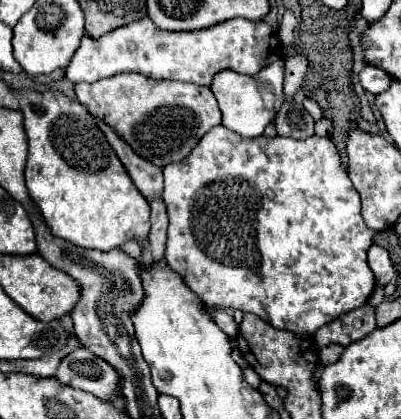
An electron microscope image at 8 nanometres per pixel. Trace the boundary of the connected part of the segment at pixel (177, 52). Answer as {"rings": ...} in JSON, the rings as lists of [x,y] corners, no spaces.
{"rings":[[[143,17],[131,25],[123,25],[123,29],[115,29],[99,39],[83,35],[81,47],[77,49],[77,53],[73,55],[71,63],[65,69],[65,77],[71,83],[83,83],[83,81],[95,83],[103,77],[113,77],[121,71],[135,71],[135,73],[155,77],[155,79],[177,79],[177,81],[189,81],[189,83],[197,83],[197,85],[209,85],[213,75],[221,69],[233,69],[237,73],[255,75],[279,57],[281,57],[281,41],[275,37],[273,29],[265,21],[253,23],[253,21],[245,21],[245,19],[231,19],[231,21],[225,21],[223,25],[215,25],[215,27],[203,29],[203,31],[171,33],[171,31],[159,29],[149,17]]]}

